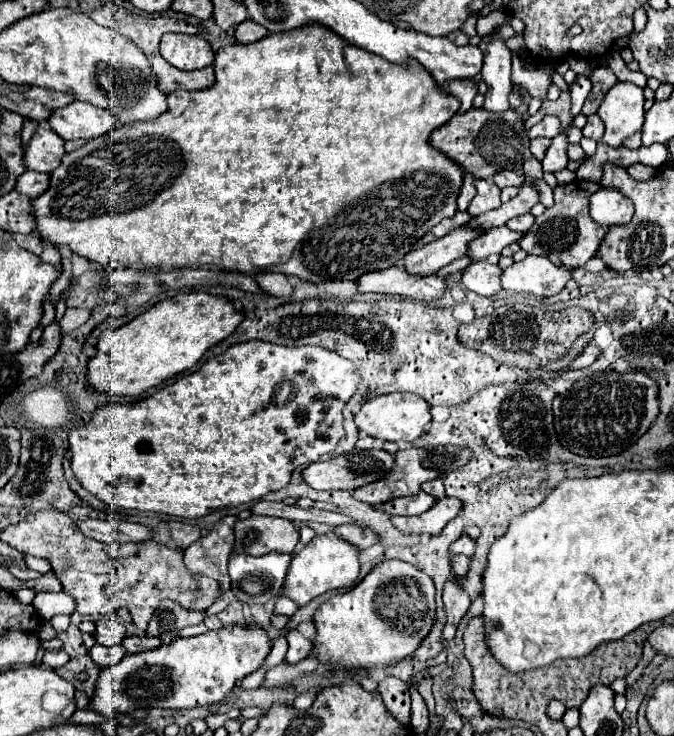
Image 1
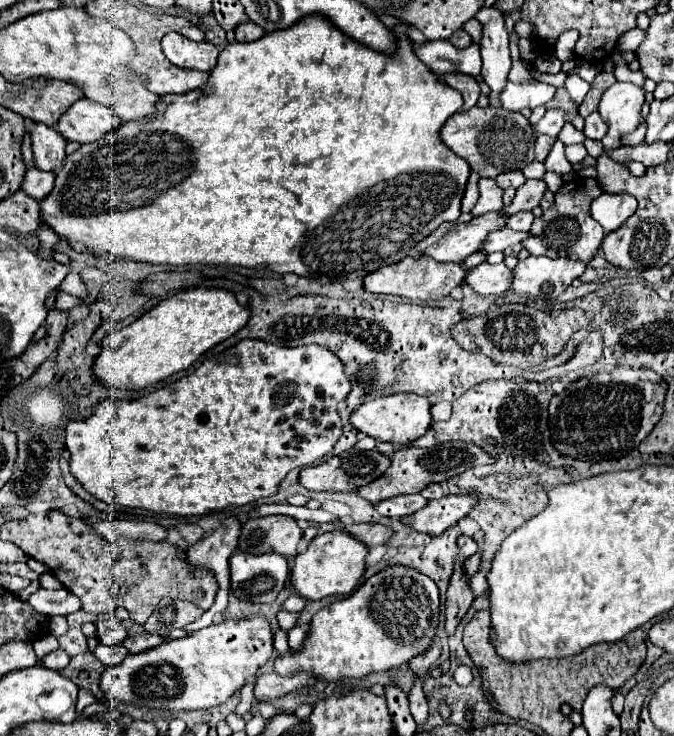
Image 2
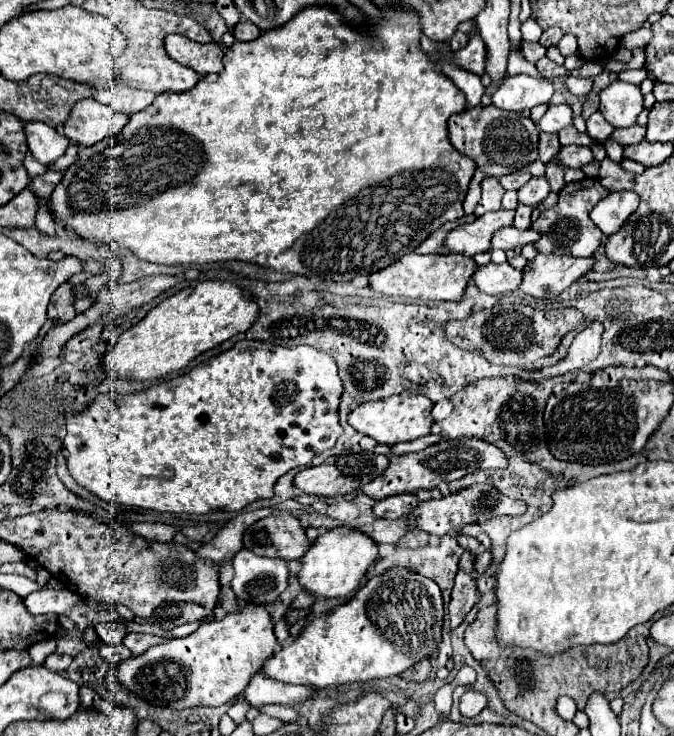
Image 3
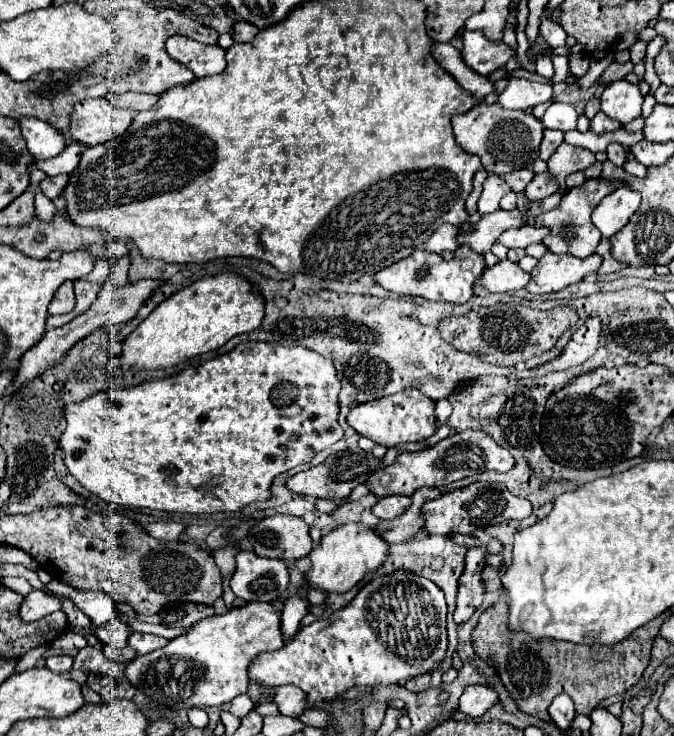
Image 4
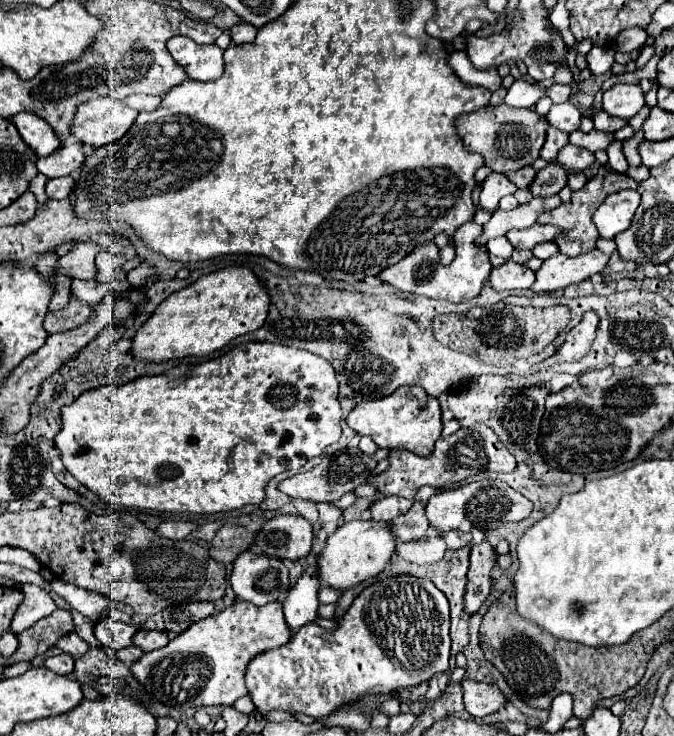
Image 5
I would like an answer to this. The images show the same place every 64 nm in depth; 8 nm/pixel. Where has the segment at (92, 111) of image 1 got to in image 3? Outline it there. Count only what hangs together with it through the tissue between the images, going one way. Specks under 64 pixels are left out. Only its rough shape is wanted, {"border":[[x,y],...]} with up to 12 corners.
{"border":[[92,98],[76,102],[62,130],[92,146],[118,134],[126,114]]}

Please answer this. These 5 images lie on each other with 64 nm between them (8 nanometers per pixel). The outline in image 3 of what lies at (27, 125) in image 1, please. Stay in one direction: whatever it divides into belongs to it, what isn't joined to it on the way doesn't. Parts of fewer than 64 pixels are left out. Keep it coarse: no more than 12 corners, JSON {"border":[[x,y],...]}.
{"border":[[30,152],[24,159],[24,167],[32,178],[47,168],[35,160]]}

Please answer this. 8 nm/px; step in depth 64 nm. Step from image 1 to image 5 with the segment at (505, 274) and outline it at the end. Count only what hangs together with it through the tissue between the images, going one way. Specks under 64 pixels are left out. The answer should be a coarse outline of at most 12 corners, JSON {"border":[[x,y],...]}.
{"border":[[554,254],[536,270],[532,292],[552,292],[602,272],[608,254]]}

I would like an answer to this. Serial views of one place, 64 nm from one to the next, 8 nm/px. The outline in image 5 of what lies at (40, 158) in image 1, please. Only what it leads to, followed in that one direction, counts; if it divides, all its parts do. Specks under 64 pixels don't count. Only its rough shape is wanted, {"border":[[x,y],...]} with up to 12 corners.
{"border":[[40,116],[10,120],[38,158],[60,148],[60,138]]}

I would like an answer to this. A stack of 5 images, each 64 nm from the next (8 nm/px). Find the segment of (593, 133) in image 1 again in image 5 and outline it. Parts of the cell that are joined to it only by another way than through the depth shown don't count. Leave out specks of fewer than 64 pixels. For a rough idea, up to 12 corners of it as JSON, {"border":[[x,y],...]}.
{"border":[[604,110],[594,114],[594,130],[616,132],[628,122]]}

